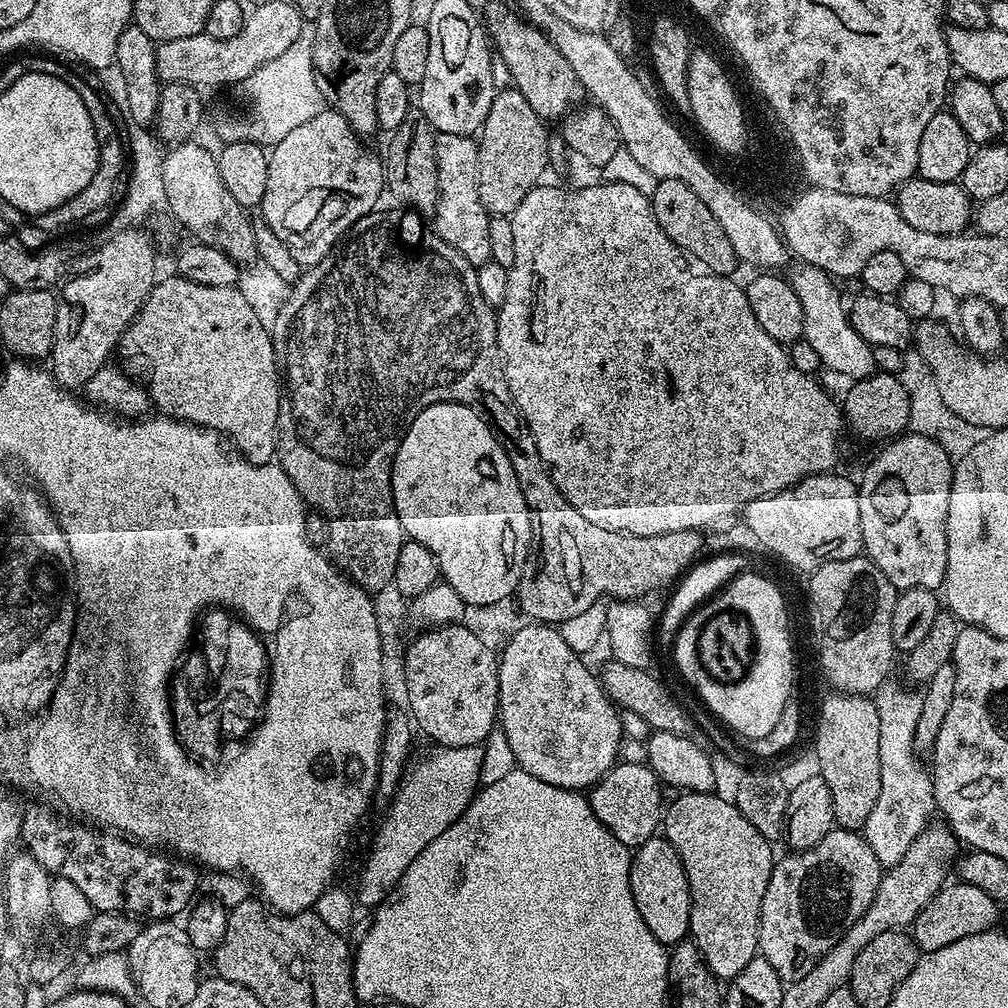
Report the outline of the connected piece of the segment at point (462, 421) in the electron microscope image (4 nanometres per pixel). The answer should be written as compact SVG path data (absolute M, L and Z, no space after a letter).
M435 404L429 408L423 408L414 418L414 422L406 430L402 442L396 451L396 457L392 463L392 497L398 518L404 527L405 537L430 550L430 554L436 560L440 568L443 583L449 584L458 594L458 598L464 600L465 605L486 607L488 604L503 605L507 596L517 591L520 579L524 577L524 569L530 559L530 545L534 540L532 530L532 516L528 513L526 498L522 498L522 490L518 478L514 474L514 466L510 466L510 458L503 446L496 441L496 433L489 428L483 415L474 408L467 408L464 404Z

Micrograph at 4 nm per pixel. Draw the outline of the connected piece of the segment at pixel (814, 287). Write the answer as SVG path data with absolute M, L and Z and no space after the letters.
M800 262L796 266L792 273L787 273L786 279L802 305L802 339L814 346L814 354L818 354L825 369L829 368L840 376L849 376L847 379L852 382L873 375L868 368L868 356L874 349L850 326L846 300L840 297L836 289L837 281L813 265Z

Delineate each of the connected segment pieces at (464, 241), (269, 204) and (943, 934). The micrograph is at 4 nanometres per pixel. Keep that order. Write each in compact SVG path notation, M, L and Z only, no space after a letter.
M436 133L436 161L438 162L438 202L434 213L434 230L450 246L460 251L463 258L477 266L492 259L492 239L488 229L490 215L479 197L479 146L472 136Z
M325 110L315 118L310 118L310 122L302 122L302 126L290 130L282 142L271 145L268 152L266 194L262 194L258 212L301 266L311 266L326 258L326 254L331 252L335 244L340 243L348 229L373 211L379 205L376 203L380 195L385 195L386 181L381 157L379 160L363 152L360 144L361 137L356 135L342 113Z
M963 882L952 883L945 883L932 900L922 906L918 918L910 926L910 935L921 953L942 950L942 946L950 946L950 942L958 942L958 938L970 938L997 927L996 919L1002 908L994 898L990 898L990 894L986 894L986 890L978 890L978 886Z

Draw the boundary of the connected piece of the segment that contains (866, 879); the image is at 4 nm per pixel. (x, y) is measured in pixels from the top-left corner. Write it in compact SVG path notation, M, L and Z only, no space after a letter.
M839 826L822 838L813 848L793 851L792 856L784 856L772 865L772 877L766 886L766 898L762 898L760 911L760 947L759 955L774 966L778 978L785 982L795 982L806 978L814 966L833 948L838 938L846 934L854 922L866 914L870 902L874 902L874 894L880 885L882 869L878 858L874 858L874 850L864 841L859 831Z

